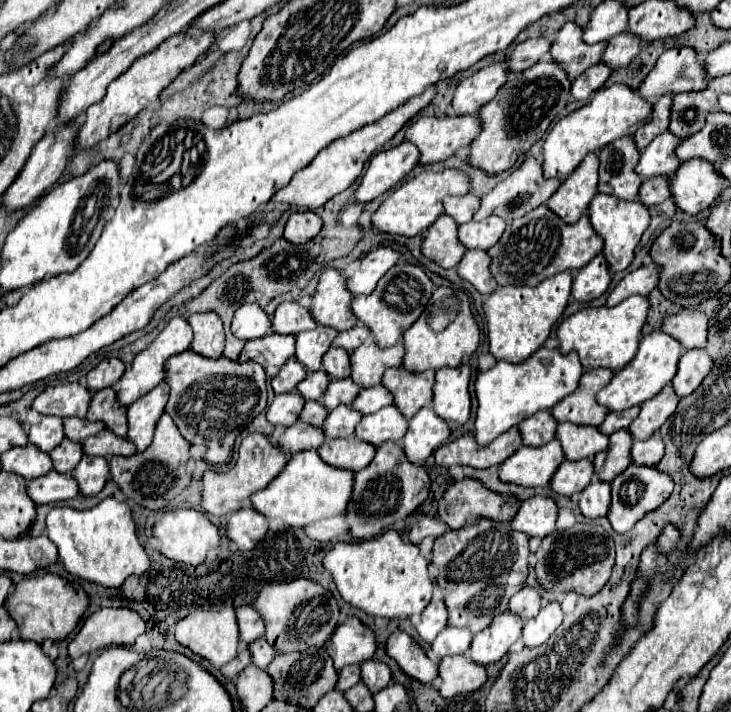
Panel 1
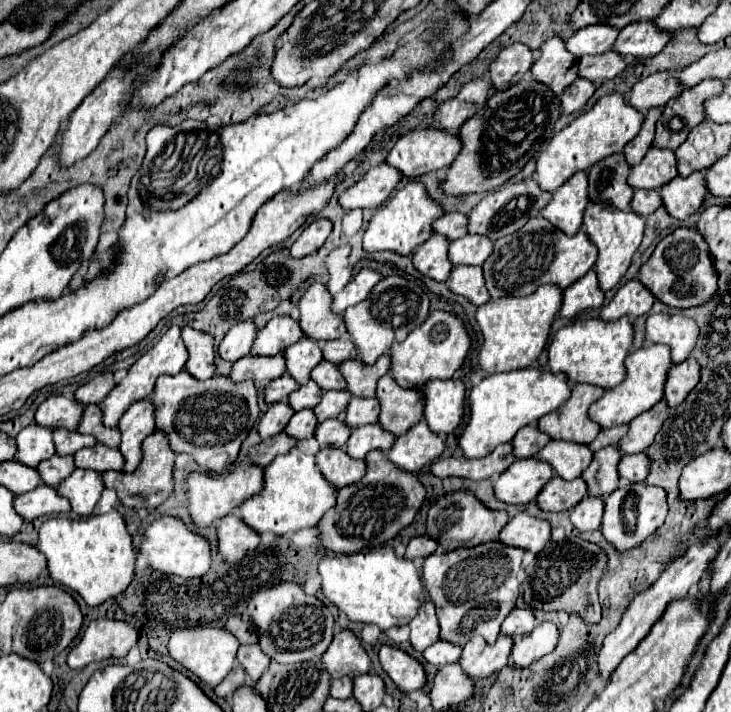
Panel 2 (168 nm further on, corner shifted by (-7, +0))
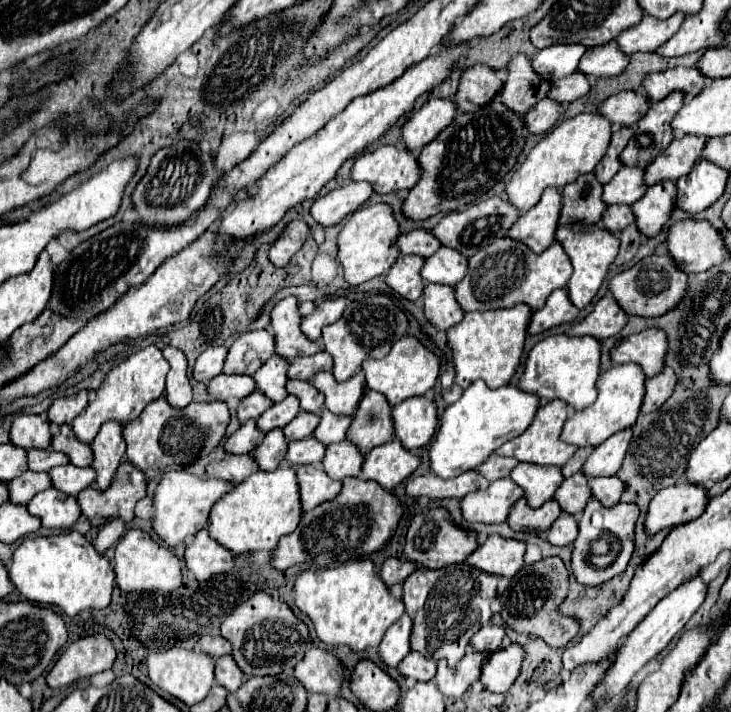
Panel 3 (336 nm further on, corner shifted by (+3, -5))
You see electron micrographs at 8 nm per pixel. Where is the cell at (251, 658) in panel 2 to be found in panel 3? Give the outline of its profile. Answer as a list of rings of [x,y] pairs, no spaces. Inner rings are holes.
[[[222,655],[216,659],[216,681],[228,691],[236,691],[242,685],[242,669],[236,665],[232,655]]]

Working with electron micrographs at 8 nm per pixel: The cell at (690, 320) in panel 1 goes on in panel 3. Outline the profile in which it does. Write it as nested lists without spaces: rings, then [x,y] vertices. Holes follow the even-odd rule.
[[[648,327],[636,335],[630,335],[626,337],[624,341],[620,341],[612,351],[612,363],[638,363],[644,371],[646,371],[646,377],[654,377],[658,375],[662,369],[664,369],[664,359],[666,359],[666,353],[668,353],[668,337],[666,337],[666,331],[662,331],[660,327]]]

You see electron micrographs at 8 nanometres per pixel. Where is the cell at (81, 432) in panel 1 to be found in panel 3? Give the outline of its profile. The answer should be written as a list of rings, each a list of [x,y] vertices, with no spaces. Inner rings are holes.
[[[30,449],[28,451],[28,467],[32,471],[50,471],[56,465],[68,463],[68,455],[52,449]]]

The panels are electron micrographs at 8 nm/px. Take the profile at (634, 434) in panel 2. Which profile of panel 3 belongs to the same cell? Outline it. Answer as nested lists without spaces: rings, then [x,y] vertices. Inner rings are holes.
[[[630,427],[614,433],[610,439],[606,439],[602,445],[598,445],[592,451],[592,455],[586,459],[582,467],[582,473],[592,475],[592,477],[594,475],[616,475],[630,447],[630,439],[632,439]]]

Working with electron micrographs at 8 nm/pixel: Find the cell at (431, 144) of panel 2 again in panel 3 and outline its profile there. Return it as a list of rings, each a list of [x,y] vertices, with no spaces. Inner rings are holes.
[[[382,145],[376,151],[360,155],[352,167],[352,179],[370,181],[376,193],[394,193],[394,191],[412,189],[420,177],[422,177],[422,165],[418,163],[418,157],[412,151],[408,151],[404,145]]]

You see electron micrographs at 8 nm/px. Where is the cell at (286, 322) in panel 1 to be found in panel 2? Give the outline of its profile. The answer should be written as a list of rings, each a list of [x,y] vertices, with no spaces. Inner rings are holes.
[[[274,316],[256,336],[256,342],[250,350],[250,356],[276,356],[288,346],[304,338],[298,320],[288,316]]]

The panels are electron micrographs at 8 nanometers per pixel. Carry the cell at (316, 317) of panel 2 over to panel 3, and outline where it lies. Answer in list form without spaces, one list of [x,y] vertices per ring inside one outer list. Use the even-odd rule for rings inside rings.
[[[288,295],[286,299],[278,301],[272,309],[272,327],[276,335],[276,353],[294,359],[296,355],[314,355],[320,351],[318,341],[308,339],[302,329],[302,315],[298,309],[298,299]]]

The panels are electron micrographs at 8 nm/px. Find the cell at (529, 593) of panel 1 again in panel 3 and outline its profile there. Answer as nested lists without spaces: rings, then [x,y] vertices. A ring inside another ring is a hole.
[[[486,625],[478,635],[472,639],[472,649],[474,651],[484,651],[484,653],[494,653],[502,647],[502,641],[506,637],[506,629],[502,625]]]

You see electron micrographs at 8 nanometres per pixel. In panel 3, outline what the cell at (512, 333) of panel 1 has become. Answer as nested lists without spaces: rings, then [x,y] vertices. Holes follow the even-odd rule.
[[[518,303],[510,309],[490,309],[464,313],[464,319],[448,329],[448,343],[454,351],[456,383],[466,389],[476,379],[486,381],[488,387],[502,387],[514,377],[524,351],[532,309],[526,303]]]

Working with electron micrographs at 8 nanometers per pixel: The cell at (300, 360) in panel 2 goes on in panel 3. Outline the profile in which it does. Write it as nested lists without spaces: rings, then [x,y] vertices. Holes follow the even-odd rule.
[[[272,355],[252,377],[258,383],[258,391],[268,395],[274,403],[284,401],[288,397],[286,381],[288,381],[290,361],[280,355]]]

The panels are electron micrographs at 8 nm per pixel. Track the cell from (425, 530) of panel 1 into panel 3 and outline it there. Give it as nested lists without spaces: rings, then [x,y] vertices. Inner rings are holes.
[[[390,557],[390,559],[386,559],[386,563],[380,569],[380,577],[384,579],[384,583],[388,587],[392,587],[400,579],[406,579],[414,569],[418,569],[418,565],[408,561],[408,559],[404,559],[404,557]]]

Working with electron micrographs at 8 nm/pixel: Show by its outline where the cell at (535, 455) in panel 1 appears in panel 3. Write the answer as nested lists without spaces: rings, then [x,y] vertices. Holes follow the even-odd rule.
[[[510,477],[492,481],[488,489],[474,491],[462,499],[464,519],[470,523],[500,523],[510,515],[510,507],[524,495]]]

